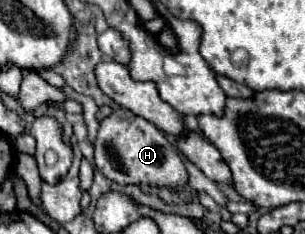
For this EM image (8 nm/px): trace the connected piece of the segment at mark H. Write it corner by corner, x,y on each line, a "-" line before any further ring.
126,108
114,110
100,122
100,130
94,142
96,168
118,184
152,184
180,188
186,184
188,174
176,150
164,138
164,134
148,120
132,114

